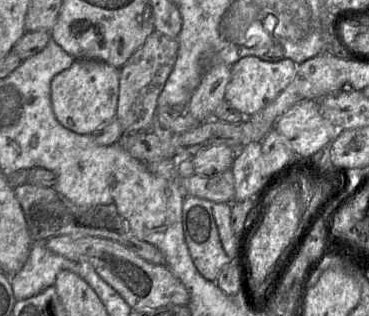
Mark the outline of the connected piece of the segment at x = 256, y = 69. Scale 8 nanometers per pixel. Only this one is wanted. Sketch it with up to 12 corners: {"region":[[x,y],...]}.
{"region":[[246,56],[230,66],[225,100],[245,116],[269,105],[297,69]]}

